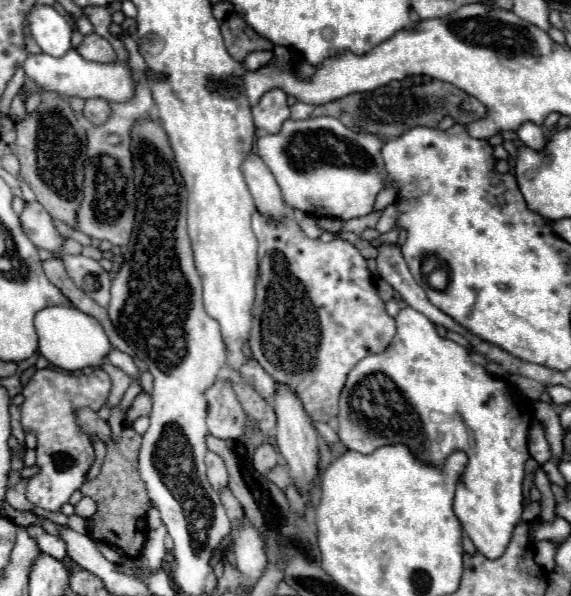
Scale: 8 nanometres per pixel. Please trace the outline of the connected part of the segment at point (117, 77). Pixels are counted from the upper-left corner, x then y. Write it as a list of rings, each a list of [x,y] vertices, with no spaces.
[[[68,50],[60,58],[54,58],[48,54],[36,54],[36,56],[30,54],[22,66],[26,70],[26,76],[30,80],[34,80],[40,90],[52,90],[64,98],[80,96],[84,100],[104,98],[104,100],[112,100],[112,102],[124,102],[134,96],[134,80],[124,62],[116,62],[116,64],[88,62],[76,50]]]

